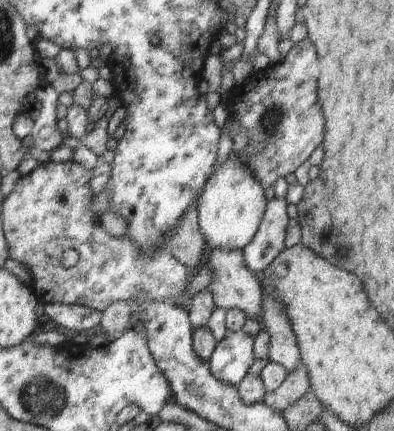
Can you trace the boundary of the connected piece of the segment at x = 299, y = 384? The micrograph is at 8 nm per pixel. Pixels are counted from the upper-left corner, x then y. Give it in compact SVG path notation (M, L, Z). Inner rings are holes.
M300 362L287 373L282 384L273 391L267 391L263 401L272 408L282 412L300 400L311 389L306 365Z

